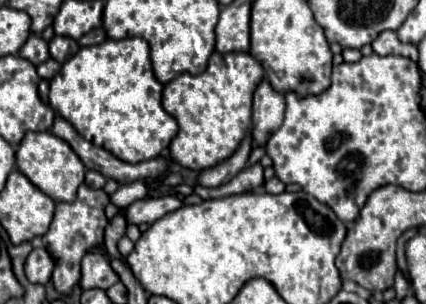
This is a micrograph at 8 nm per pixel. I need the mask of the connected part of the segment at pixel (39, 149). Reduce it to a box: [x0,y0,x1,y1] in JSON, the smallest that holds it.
[16,131,86,203]

